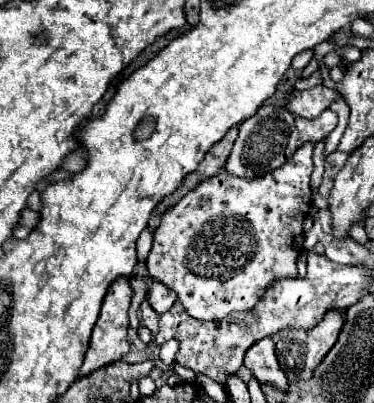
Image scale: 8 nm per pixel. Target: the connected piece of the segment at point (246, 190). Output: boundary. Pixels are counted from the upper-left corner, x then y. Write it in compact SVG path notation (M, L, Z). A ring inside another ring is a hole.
M303 144L283 168L263 178L237 178L221 170L213 180L201 182L177 206L163 214L147 256L149 276L173 290L183 308L197 320L221 320L231 312L253 308L273 280L297 276L295 262L303 250L301 224L311 208L311 172L313 144Z

